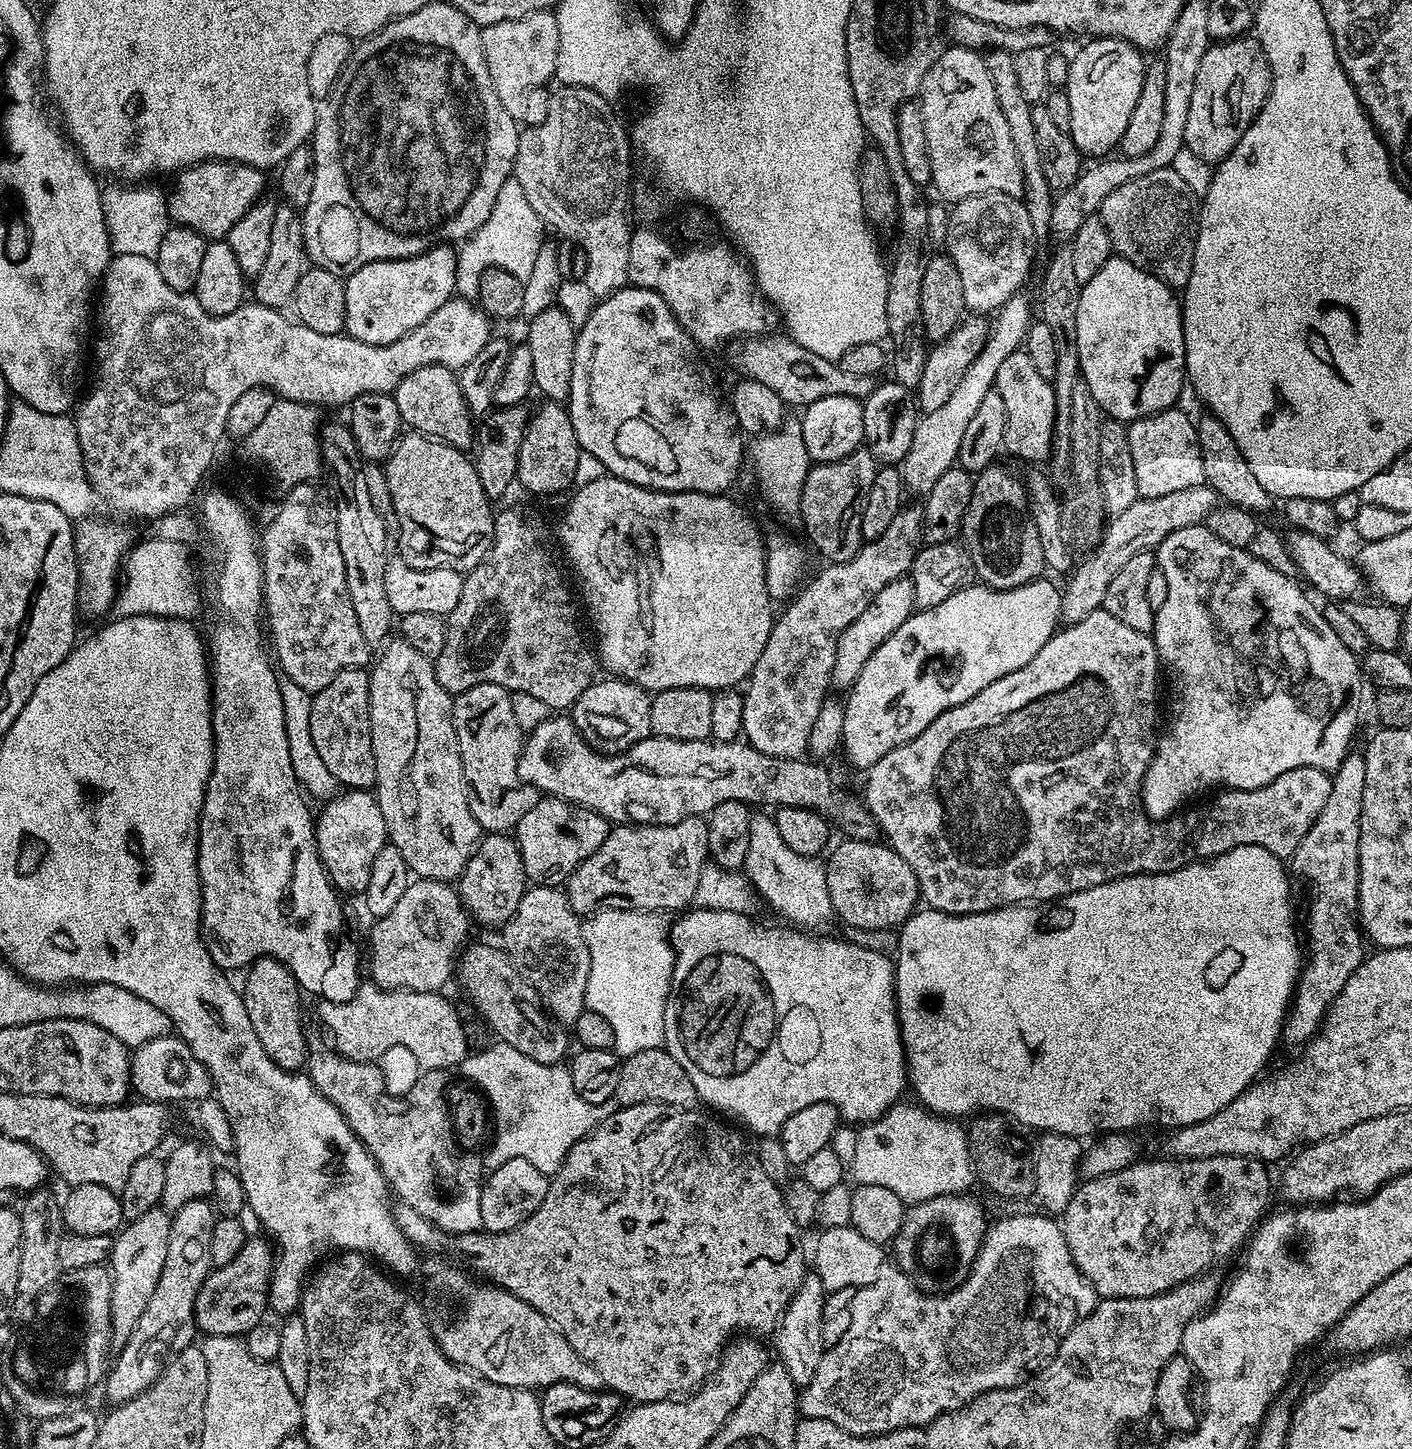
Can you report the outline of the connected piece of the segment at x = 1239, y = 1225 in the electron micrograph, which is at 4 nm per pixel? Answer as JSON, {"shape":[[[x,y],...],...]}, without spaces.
{"shape":[[[1210,1156],[1197,1160],[1182,1160],[1167,1158],[1168,1160],[1141,1159],[1131,1164],[1126,1170],[1106,1174],[1102,1178],[1084,1180],[1077,1187],[1070,1198],[1069,1204],[1062,1213],[1062,1231],[1069,1254],[1076,1264],[1076,1272],[1084,1275],[1092,1283],[1092,1288],[1100,1298],[1150,1298],[1172,1288],[1184,1284],[1187,1280],[1197,1279],[1201,1274],[1209,1271],[1208,1267],[1219,1256],[1228,1256],[1240,1243],[1249,1239],[1250,1233],[1261,1223],[1265,1215],[1264,1207],[1268,1204],[1268,1172],[1265,1161],[1255,1160],[1249,1156]]]}

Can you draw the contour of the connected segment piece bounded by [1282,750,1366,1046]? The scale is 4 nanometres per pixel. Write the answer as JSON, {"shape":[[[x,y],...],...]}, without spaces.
{"shape":[[[1356,750],[1349,751],[1332,776],[1330,798],[1326,798],[1326,806],[1322,806],[1322,814],[1318,814],[1314,826],[1306,830],[1306,838],[1298,842],[1298,850],[1294,850],[1294,854],[1290,857],[1291,871],[1295,875],[1297,872],[1312,891],[1312,905],[1308,908],[1306,963],[1298,977],[1282,1033],[1285,1041],[1289,1040],[1297,1046],[1303,1045],[1316,1035],[1324,1017],[1328,1015],[1329,1006],[1336,1001],[1338,994],[1346,986],[1350,974],[1358,970],[1358,966],[1366,955],[1366,949],[1360,945],[1362,928],[1357,916],[1360,902],[1360,819],[1362,818],[1362,790],[1365,786],[1366,762],[1363,755]]]}

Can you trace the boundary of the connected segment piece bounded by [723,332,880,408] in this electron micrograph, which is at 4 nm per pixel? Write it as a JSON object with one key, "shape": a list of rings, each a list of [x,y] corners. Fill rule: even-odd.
{"shape":[[[757,333],[741,334],[731,337],[723,345],[724,360],[740,378],[749,378],[760,382],[773,390],[782,398],[786,406],[805,408],[819,398],[826,397],[854,397],[863,401],[877,388],[879,379],[872,375],[858,375],[847,373],[840,368],[839,363],[822,358],[786,334],[772,336]]]}

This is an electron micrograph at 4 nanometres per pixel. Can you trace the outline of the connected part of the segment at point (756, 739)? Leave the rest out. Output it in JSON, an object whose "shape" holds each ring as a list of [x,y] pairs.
{"shape":[[[905,503],[894,514],[890,526],[886,526],[878,538],[861,543],[858,554],[844,564],[829,563],[808,585],[801,587],[791,597],[788,609],[775,617],[775,624],[770,630],[765,649],[752,667],[752,674],[746,681],[743,704],[742,732],[752,747],[762,754],[791,760],[803,757],[808,749],[807,739],[814,720],[818,717],[819,708],[826,701],[824,691],[829,691],[834,668],[834,654],[838,638],[854,618],[862,615],[862,610],[874,602],[874,597],[890,582],[907,577],[912,571],[912,563],[924,544],[924,509],[919,503]]]}

